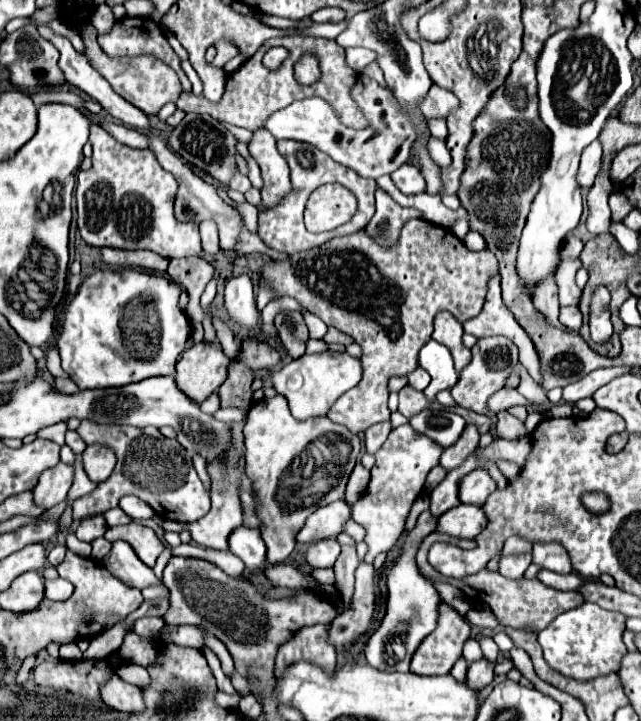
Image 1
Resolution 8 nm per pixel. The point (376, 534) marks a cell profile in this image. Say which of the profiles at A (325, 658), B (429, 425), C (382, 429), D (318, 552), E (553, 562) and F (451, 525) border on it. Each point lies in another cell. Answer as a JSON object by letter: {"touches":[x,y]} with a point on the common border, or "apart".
{"A":"apart","B":{"touches":[425,435]},"C":{"touches":[384,441]},"D":"apart","E":"apart","F":"apart"}

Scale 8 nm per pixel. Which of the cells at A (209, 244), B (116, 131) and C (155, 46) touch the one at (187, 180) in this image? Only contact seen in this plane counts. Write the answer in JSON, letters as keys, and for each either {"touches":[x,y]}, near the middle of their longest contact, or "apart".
{"A":{"touches":[217,230]},"B":{"touches":[147,140]},"C":"apart"}

